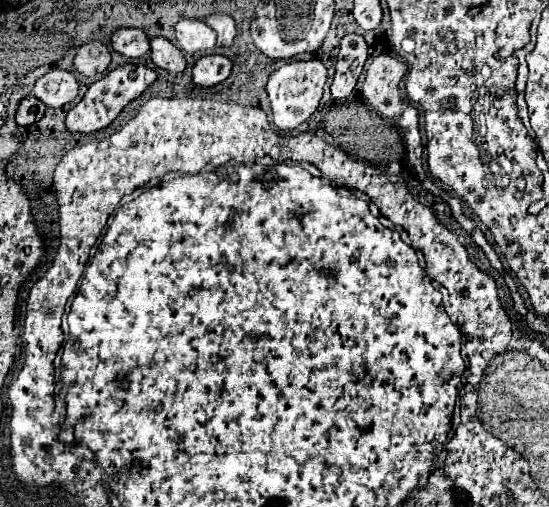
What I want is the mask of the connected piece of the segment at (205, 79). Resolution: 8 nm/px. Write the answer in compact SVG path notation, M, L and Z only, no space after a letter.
M203 55L193 65L193 83L201 87L213 87L225 81L231 73L231 61L223 55Z

